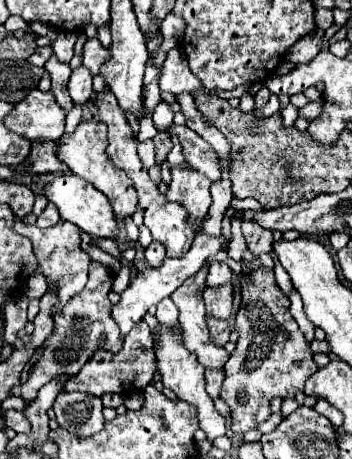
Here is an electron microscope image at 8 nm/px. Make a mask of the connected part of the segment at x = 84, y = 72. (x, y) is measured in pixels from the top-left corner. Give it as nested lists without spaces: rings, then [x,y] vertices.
[[[85,66],[73,70],[71,80],[69,80],[69,84],[67,84],[67,90],[69,90],[75,106],[83,106],[83,104],[89,102],[89,98],[91,98],[91,94],[93,94],[91,78],[93,78],[93,76],[91,76],[91,72],[89,72]]]

